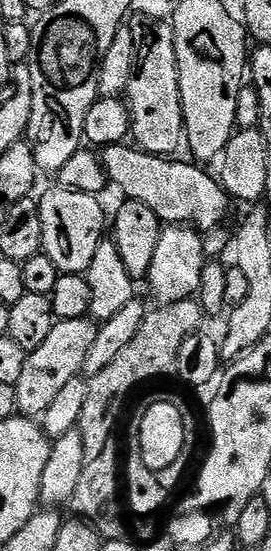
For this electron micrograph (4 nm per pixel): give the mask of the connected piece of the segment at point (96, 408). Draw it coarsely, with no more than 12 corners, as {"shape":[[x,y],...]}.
{"shape":[[156,305],[141,332],[90,375],[77,427],[85,460],[113,441],[115,402],[178,375],[181,344],[204,329],[203,305]]}

